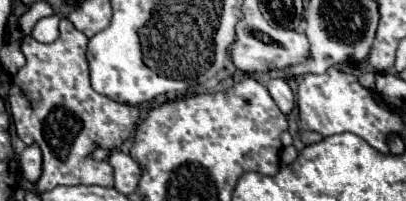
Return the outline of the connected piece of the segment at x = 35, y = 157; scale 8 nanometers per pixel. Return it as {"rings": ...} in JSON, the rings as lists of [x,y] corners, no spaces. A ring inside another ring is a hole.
{"rings":[[[37,143],[25,147],[25,151],[19,155],[19,161],[21,161],[21,171],[23,171],[23,177],[37,183],[37,179],[41,177],[41,171],[43,171],[43,155],[41,155],[41,149]]]}

